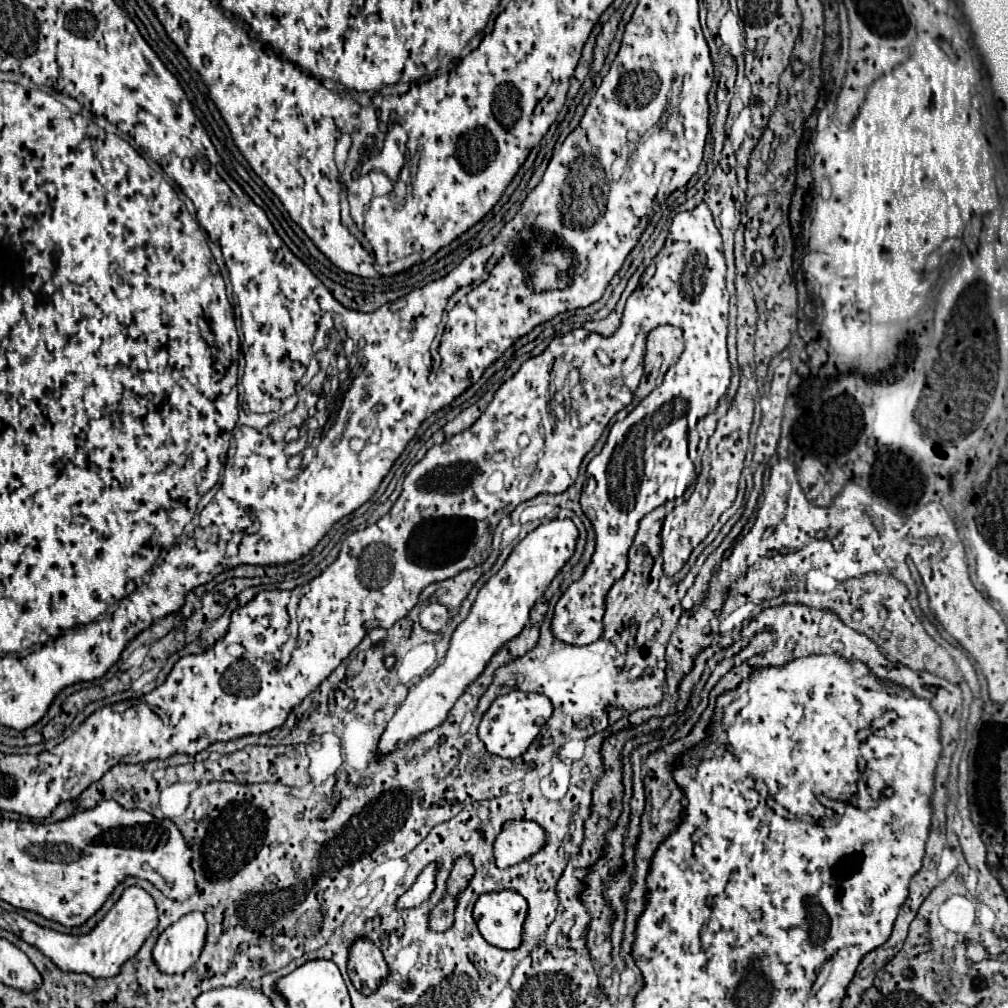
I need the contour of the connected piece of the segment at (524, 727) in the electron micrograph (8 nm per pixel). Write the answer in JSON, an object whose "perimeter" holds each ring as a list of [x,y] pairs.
{"perimeter":[[[510,692],[506,696],[500,696],[492,702],[488,712],[484,714],[478,736],[486,744],[486,750],[502,756],[502,758],[518,758],[522,756],[528,746],[534,742],[534,738],[540,734],[542,726],[552,716],[552,702],[544,694],[536,692]]]}

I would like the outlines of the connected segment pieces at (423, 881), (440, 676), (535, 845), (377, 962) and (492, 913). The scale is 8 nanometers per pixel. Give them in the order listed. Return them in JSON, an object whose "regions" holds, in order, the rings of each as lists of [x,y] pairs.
{"regions":[[[[438,862],[428,864],[420,876],[416,878],[416,882],[396,900],[396,908],[400,910],[408,910],[408,908],[416,908],[420,906],[424,900],[428,900],[428,896],[432,894],[432,890],[436,888],[436,872],[438,872]]],[[[556,518],[546,524],[540,524],[514,546],[506,564],[478,592],[478,598],[468,618],[460,622],[454,630],[450,648],[440,666],[410,688],[406,700],[396,710],[394,718],[388,722],[378,742],[380,756],[386,756],[396,748],[402,748],[410,740],[440,726],[446,720],[454,702],[480,676],[480,672],[484,672],[496,648],[518,636],[520,630],[530,622],[532,606],[538,598],[542,598],[544,590],[550,586],[560,568],[572,558],[576,540],[578,528],[574,526],[574,522],[570,518]]],[[[530,820],[506,822],[494,844],[496,866],[498,868],[514,866],[526,860],[528,856],[540,852],[544,844],[546,844],[546,832],[540,824]]],[[[360,938],[352,944],[350,960],[348,960],[348,974],[352,984],[362,994],[372,994],[380,986],[380,980],[388,976],[388,966],[378,946],[370,940]]],[[[512,890],[482,894],[474,906],[474,920],[480,934],[486,942],[502,950],[520,948],[526,914],[526,898]]]]}

